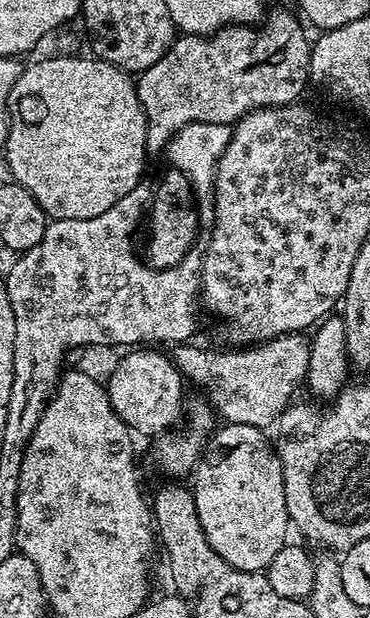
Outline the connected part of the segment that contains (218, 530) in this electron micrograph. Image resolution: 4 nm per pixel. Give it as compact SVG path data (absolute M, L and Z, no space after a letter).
M233 422L221 427L209 437L194 471L196 486L191 492L198 520L206 540L226 564L251 574L264 572L289 541L282 464L273 439L261 427Z

